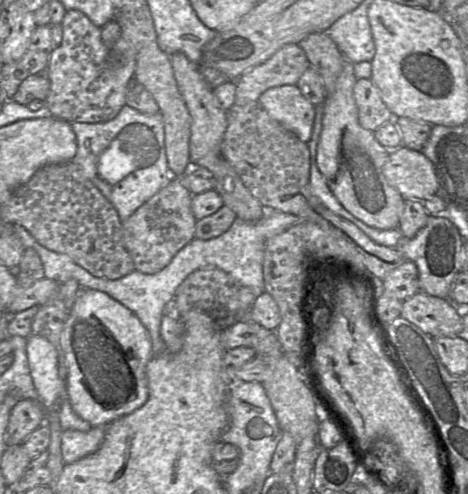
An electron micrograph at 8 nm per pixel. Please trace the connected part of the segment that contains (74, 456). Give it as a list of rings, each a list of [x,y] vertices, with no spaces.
[[[108,425],[92,427],[88,431],[63,430],[61,454],[64,464],[74,463],[98,450]]]

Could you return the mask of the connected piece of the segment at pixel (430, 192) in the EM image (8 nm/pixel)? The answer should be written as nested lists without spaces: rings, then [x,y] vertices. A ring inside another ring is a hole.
[[[403,145],[390,150],[382,171],[387,182],[404,199],[424,202],[437,194],[434,164],[420,151]]]

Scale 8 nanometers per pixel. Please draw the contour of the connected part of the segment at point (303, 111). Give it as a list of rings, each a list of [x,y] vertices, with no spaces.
[[[282,85],[264,91],[258,103],[269,116],[307,143],[312,135],[315,106],[296,85]]]

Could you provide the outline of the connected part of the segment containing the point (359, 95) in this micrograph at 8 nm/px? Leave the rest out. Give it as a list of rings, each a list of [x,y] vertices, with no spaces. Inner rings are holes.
[[[370,78],[357,79],[353,95],[358,108],[359,123],[363,128],[374,132],[394,119],[393,114],[383,102],[378,88]]]

